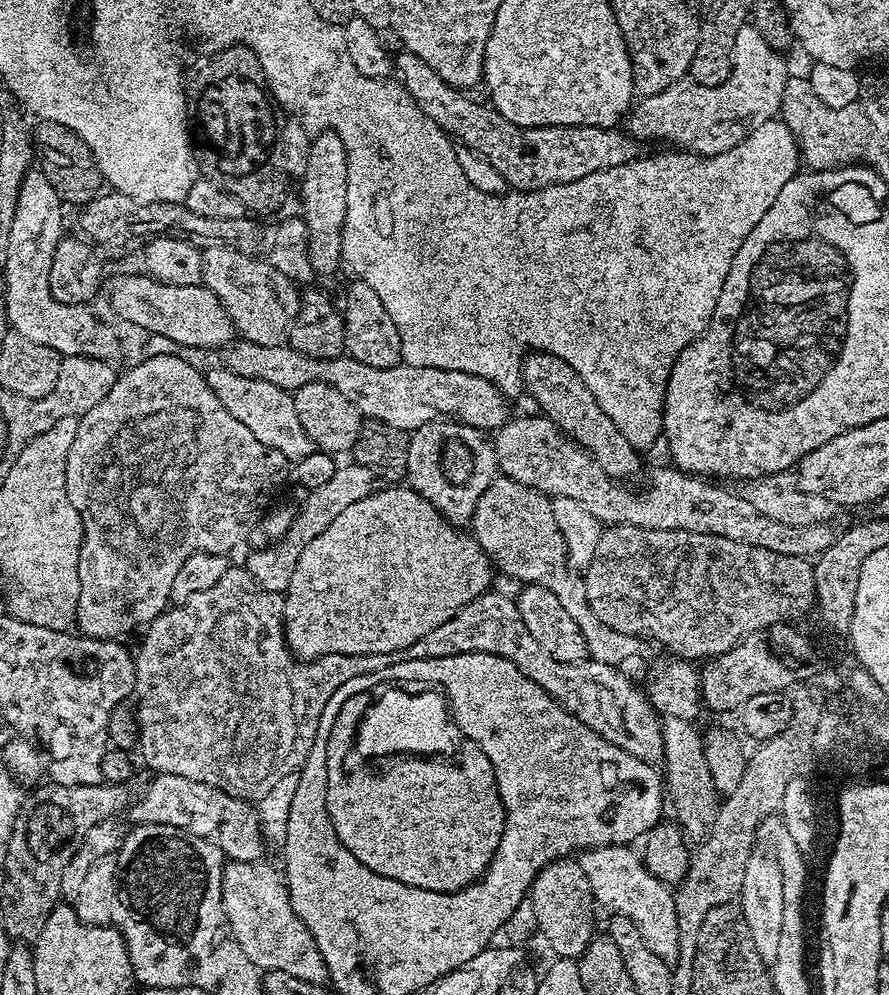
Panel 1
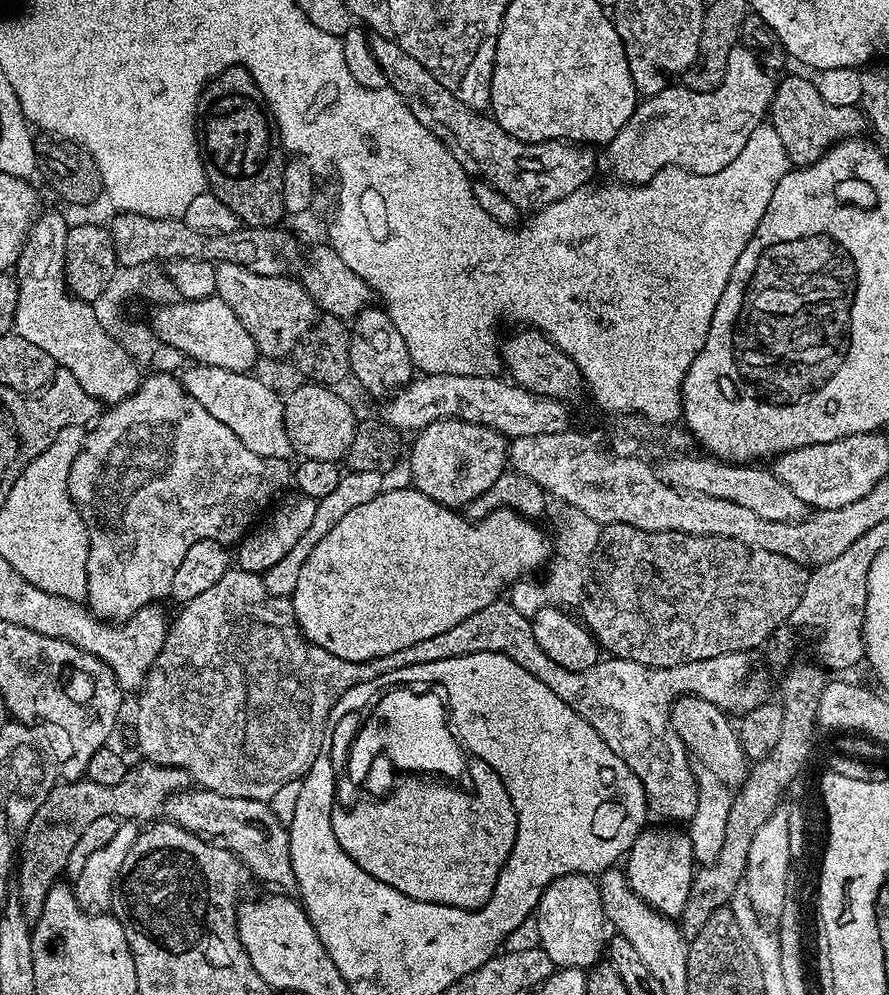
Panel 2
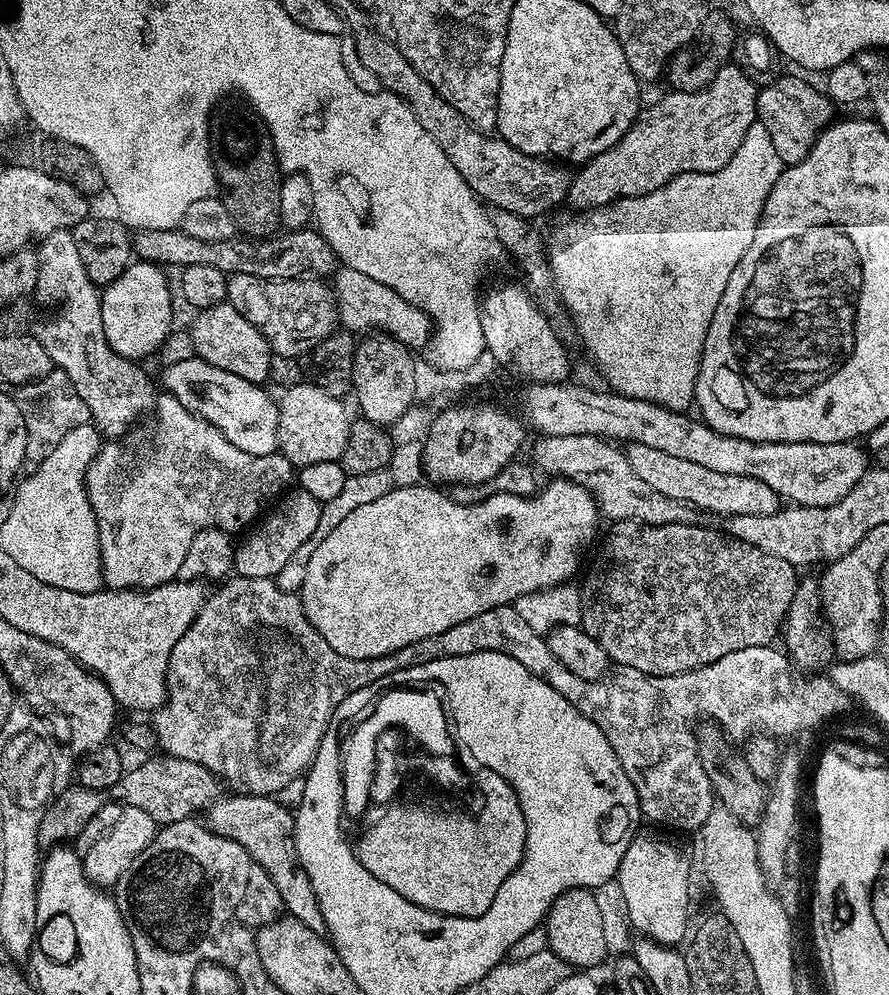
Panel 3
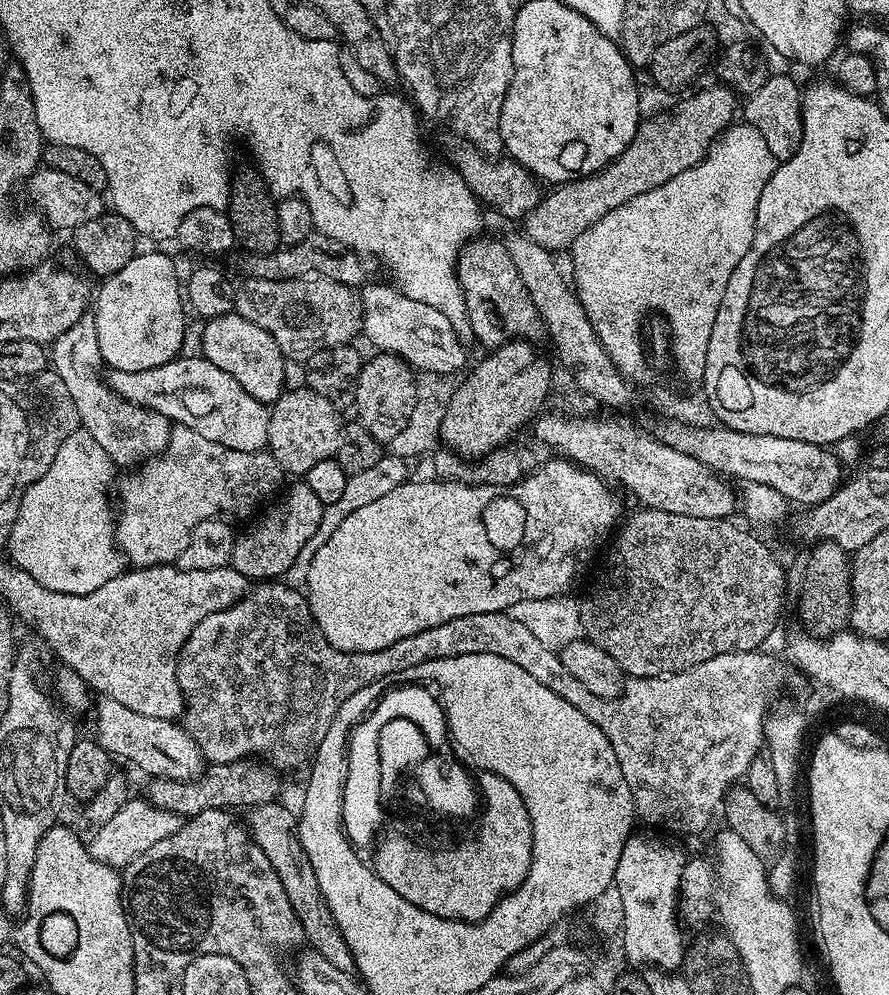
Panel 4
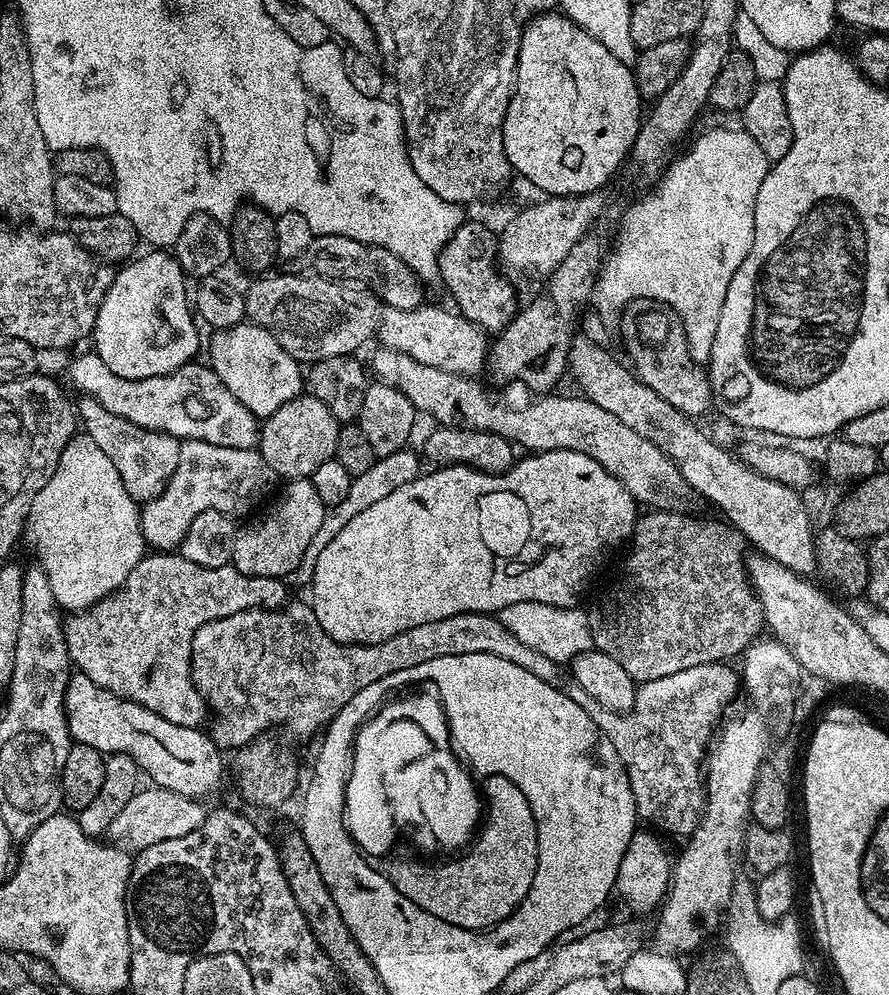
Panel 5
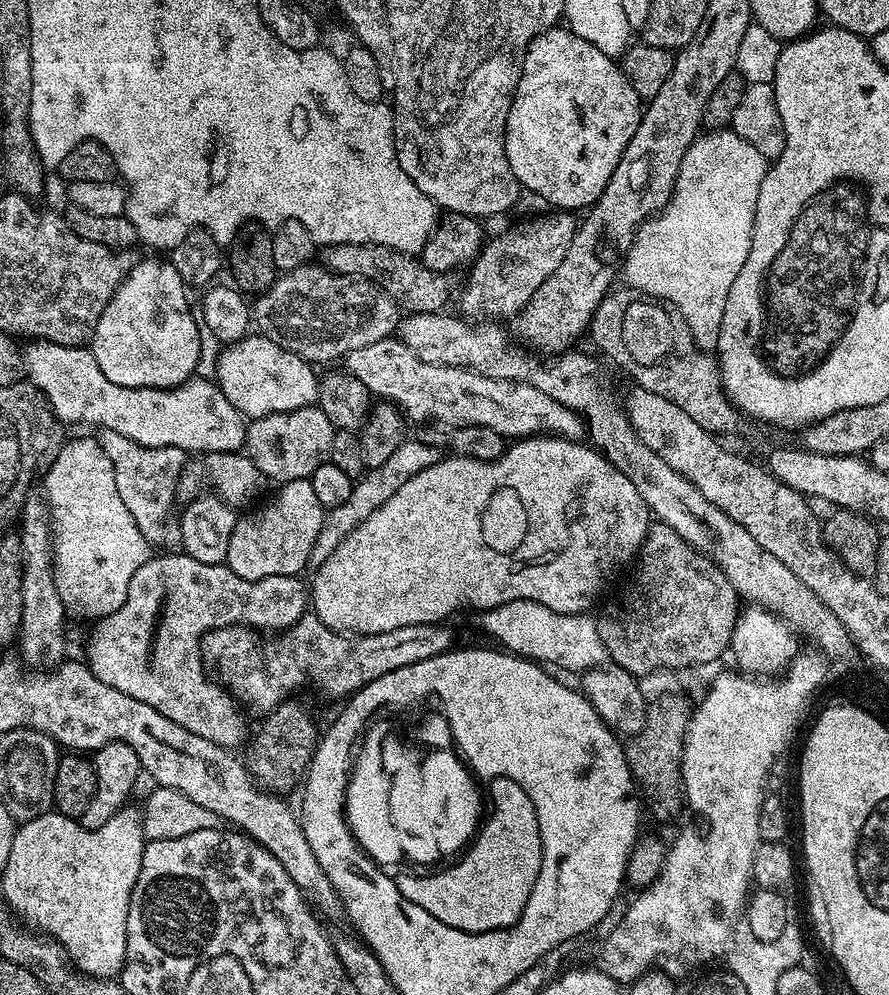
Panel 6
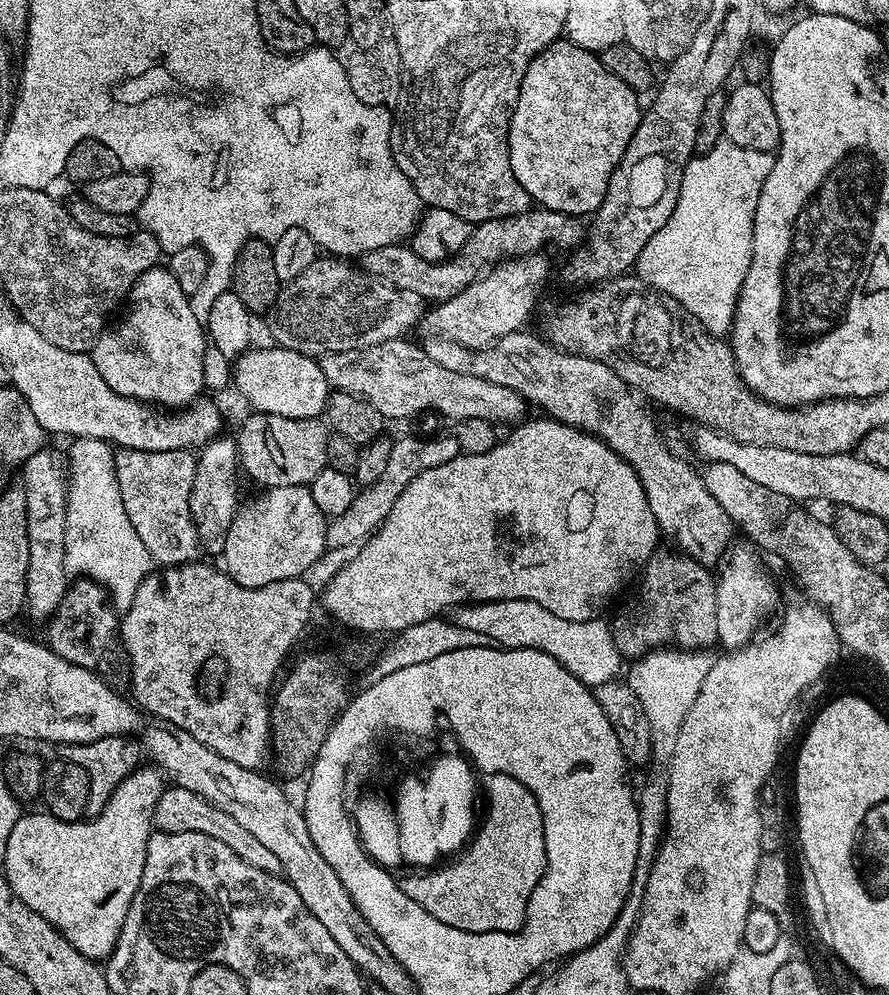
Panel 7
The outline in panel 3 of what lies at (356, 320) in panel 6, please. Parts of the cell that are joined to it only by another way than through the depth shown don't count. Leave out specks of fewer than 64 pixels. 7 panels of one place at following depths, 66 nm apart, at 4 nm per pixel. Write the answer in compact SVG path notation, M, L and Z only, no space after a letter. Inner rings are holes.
M238 274L227 277L228 293L227 303L242 314L254 325L266 338L269 348L277 357L280 356L304 356L307 357L312 349L319 346L320 341L333 335L338 328L336 314L336 302L331 291L319 288L319 283L303 280L267 280L266 278L254 278L250 274Z

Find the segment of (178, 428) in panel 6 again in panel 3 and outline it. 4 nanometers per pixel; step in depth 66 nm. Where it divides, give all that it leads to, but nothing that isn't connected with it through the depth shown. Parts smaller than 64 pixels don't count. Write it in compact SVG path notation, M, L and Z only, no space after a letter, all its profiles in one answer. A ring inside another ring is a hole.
M191 359L176 360L165 370L163 391L212 424L231 444L238 446L238 450L246 450L246 454L255 456L273 455L278 448L277 401L273 397L271 400L259 384L246 382L246 378L238 378L238 374L230 374L230 370L210 366L210 362L205 360Z

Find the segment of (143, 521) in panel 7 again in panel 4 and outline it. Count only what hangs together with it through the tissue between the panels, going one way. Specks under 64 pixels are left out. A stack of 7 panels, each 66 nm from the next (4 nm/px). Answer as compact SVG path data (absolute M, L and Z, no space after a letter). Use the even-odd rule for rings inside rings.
M85 314L73 328L66 330L50 345L51 367L66 382L66 390L70 390L70 398L74 398L74 406L78 406L80 428L106 450L113 465L124 467L124 470L139 466L153 456L159 456L170 442L173 425L162 414L150 408L140 408L124 400L117 392L108 387L105 377L100 376L102 361L96 337L96 317Z

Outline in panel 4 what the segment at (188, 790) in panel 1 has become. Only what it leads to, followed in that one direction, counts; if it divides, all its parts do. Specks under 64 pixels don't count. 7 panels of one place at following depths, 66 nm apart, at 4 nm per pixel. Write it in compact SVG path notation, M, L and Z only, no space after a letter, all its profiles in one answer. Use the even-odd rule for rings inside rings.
M273 802L258 805L257 808L251 809L247 816L246 827L252 833L252 839L260 847L262 854L270 858L274 874L278 874L278 882L282 882L282 890L286 890L286 898L290 898L290 906L294 906L298 922L302 922L304 939L310 945L311 951L322 954L322 958L338 966L338 970L355 973L354 954L350 954L350 946L346 946L346 938L342 938L342 930L338 930L338 922L334 922L334 914L330 914L326 898L322 898L322 886L318 886L318 874L314 874L310 858L306 858L306 850L300 841L297 813L283 802Z

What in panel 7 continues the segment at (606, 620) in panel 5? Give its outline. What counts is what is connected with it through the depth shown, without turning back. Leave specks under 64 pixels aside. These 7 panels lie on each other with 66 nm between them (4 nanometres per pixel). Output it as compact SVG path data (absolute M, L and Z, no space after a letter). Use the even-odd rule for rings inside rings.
M679 551L652 553L639 577L640 593L613 620L610 620L610 635L618 646L621 657L639 658L656 649L667 649L675 646L677 649L707 649L717 643L718 622L716 621L716 581L713 573L705 565L700 564L691 556L685 556Z

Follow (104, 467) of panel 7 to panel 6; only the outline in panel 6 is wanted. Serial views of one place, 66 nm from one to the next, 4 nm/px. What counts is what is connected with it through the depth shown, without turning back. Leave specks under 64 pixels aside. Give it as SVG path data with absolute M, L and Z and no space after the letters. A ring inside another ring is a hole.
M80 436L77 440L69 439L54 458L52 464L47 465L46 472L46 499L48 510L52 513L52 561L54 562L54 580L58 582L58 598L62 598L62 606L69 617L72 616L92 616L99 618L114 614L126 602L126 590L130 590L130 578L138 571L138 566L145 564L150 558L150 546L142 538L142 530L138 530L138 522L134 522L134 517L130 515L130 510L126 510L122 503L122 497L118 494L118 485L114 482L114 466L110 466L110 458L106 458L106 450L102 450L99 439L88 436Z

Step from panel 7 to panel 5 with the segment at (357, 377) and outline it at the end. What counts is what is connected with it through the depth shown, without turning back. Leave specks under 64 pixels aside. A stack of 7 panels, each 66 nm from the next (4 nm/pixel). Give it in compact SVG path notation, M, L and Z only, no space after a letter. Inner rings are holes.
M383 346L377 347L377 352L372 356L372 368L370 364L370 372L379 383L389 384L392 387L400 388L402 394L413 403L417 413L428 413L436 419L441 425L448 426L453 422L459 421L465 428L477 428L478 430L493 432L494 434L502 434L502 438L511 440L513 445L519 446L521 449L533 452L549 452L557 448L558 450L578 450L582 454L586 454L590 458L594 458L594 462L598 462L610 474L614 474L622 482L622 486L626 486L626 490L630 490L630 494L637 502L644 506L664 506L667 500L672 500L680 492L680 487L685 487L685 480L680 476L680 471L676 469L676 463L670 459L662 450L658 450L658 446L654 446L654 442L646 442L646 438L642 438L642 434L634 434L634 430L630 430L630 426L622 426L622 422L618 422L618 418L614 418L614 414L610 414L610 410L602 410L602 406L598 406L594 402L587 400L583 394L576 396L556 396L557 394L534 394L532 389L527 388L522 382L513 380L500 386L497 392L491 392L488 388L483 388L479 383L479 379L470 376L459 376L456 372L447 372L446 370L438 370L434 366L422 366L422 362L414 362L414 358L410 358L406 354L402 354L398 350L390 350Z

